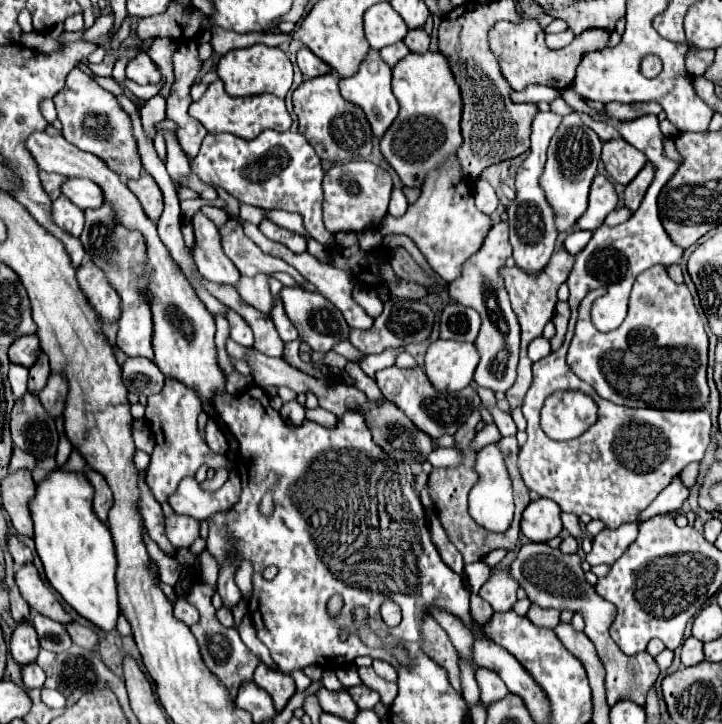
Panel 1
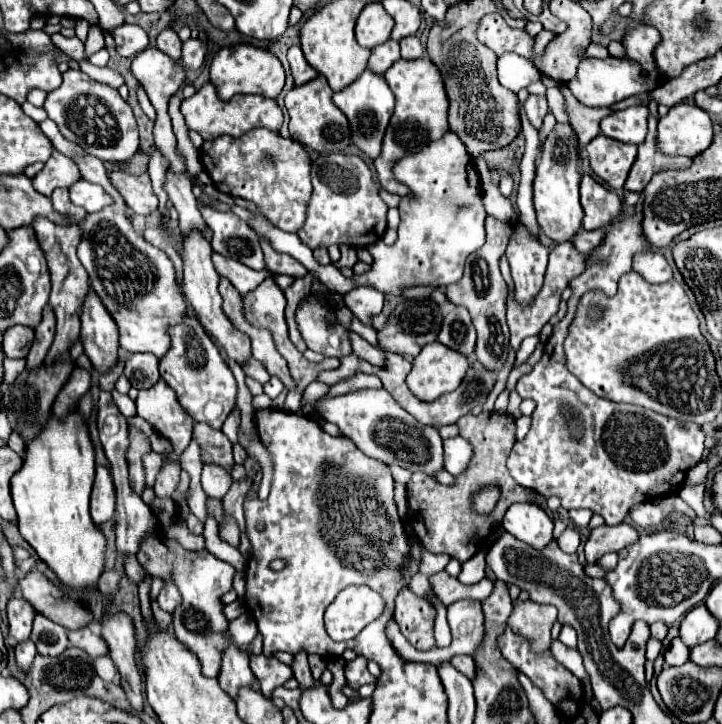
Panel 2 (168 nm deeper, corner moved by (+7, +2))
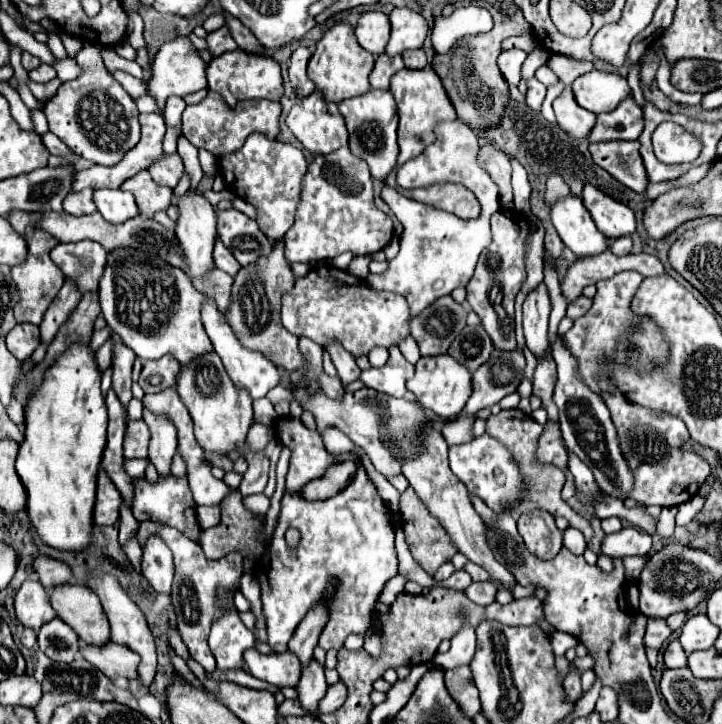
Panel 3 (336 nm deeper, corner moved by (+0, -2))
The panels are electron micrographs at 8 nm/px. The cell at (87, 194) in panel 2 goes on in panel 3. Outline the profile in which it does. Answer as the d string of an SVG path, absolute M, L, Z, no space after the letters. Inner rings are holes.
M96 190L94 202L98 206L98 212L112 224L126 222L140 214L134 196L124 190Z

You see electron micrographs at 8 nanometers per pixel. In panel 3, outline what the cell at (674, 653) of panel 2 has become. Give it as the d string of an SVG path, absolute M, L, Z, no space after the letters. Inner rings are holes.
M672 640L664 650L664 664L668 668L684 668L686 666L686 652L682 650L678 640Z

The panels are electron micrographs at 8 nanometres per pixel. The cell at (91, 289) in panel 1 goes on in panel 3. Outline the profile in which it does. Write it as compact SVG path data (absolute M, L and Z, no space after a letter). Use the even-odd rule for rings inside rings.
M116 340L114 344L114 376L112 376L112 388L118 396L118 400L122 402L124 410L128 408L128 402L132 400L132 392L130 392L130 384L132 384L132 364L134 364L136 354L132 354L132 350L128 350L128 346L124 346L124 342Z

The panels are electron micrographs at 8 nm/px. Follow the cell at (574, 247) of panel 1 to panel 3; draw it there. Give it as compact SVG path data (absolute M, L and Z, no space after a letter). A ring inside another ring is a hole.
M626 236L626 238L616 238L614 242L610 242L610 252L618 254L618 256L626 256L632 252L632 238Z

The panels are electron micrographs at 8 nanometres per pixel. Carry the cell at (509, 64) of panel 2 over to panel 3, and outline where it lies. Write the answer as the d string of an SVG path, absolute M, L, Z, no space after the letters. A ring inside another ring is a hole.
M510 50L510 52L502 52L498 56L498 68L500 68L502 76L514 86L518 86L518 82L520 82L520 68L522 68L524 60L526 60L526 52L522 52L522 50Z

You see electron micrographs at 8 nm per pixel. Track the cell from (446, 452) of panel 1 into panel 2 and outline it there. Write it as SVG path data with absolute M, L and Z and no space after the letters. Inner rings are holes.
M455 436L455 438L449 438L443 442L445 446L445 470L453 476L465 472L469 460L471 460L471 444L467 440L463 440L461 436Z

